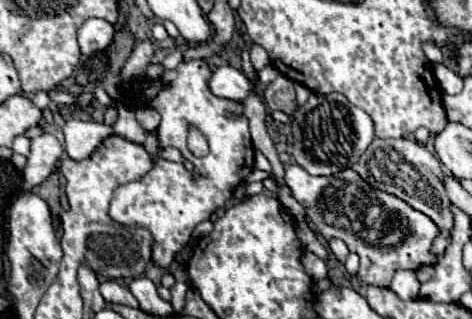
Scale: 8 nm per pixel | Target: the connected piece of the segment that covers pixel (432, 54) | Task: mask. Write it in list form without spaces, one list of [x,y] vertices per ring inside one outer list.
[[[423,43],[423,51],[425,51],[425,55],[431,63],[442,64],[444,62],[443,53],[435,44]]]

